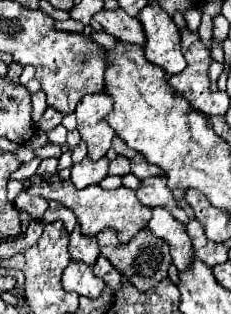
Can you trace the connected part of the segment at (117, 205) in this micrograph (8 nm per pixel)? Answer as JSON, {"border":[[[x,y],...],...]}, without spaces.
{"border":[[[41,179],[41,181],[35,181],[33,185],[29,185],[27,193],[43,197],[43,199],[49,199],[49,201],[57,201],[63,207],[71,209],[75,213],[75,217],[77,217],[77,223],[79,223],[83,235],[91,235],[93,237],[93,235],[97,235],[103,229],[113,229],[121,243],[131,241],[131,237],[137,235],[147,225],[147,221],[151,217],[151,209],[145,207],[135,197],[135,191],[127,189],[127,187],[119,187],[119,189],[107,191],[107,189],[101,189],[99,185],[91,185],[91,187],[79,191],[79,189],[75,189],[75,185],[71,185],[71,181],[47,183],[47,181]]]}

